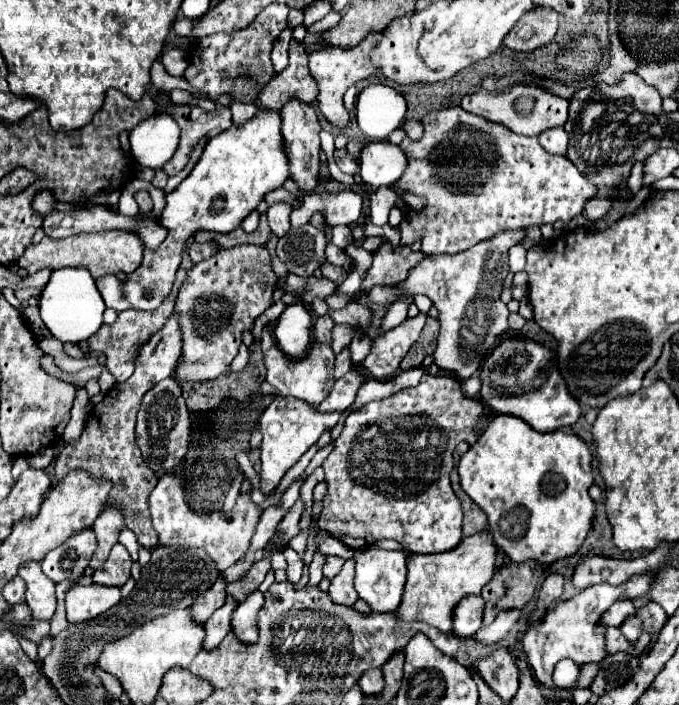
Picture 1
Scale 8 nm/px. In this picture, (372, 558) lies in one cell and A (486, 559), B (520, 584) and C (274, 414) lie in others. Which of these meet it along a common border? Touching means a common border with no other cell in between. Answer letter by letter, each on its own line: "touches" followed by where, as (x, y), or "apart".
A: touches (404, 584)
B: apart
C: apart

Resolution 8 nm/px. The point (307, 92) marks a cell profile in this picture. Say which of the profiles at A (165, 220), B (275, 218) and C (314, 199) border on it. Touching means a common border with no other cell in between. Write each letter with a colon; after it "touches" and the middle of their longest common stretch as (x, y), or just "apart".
A: touches (270, 109)
B: apart
C: apart

